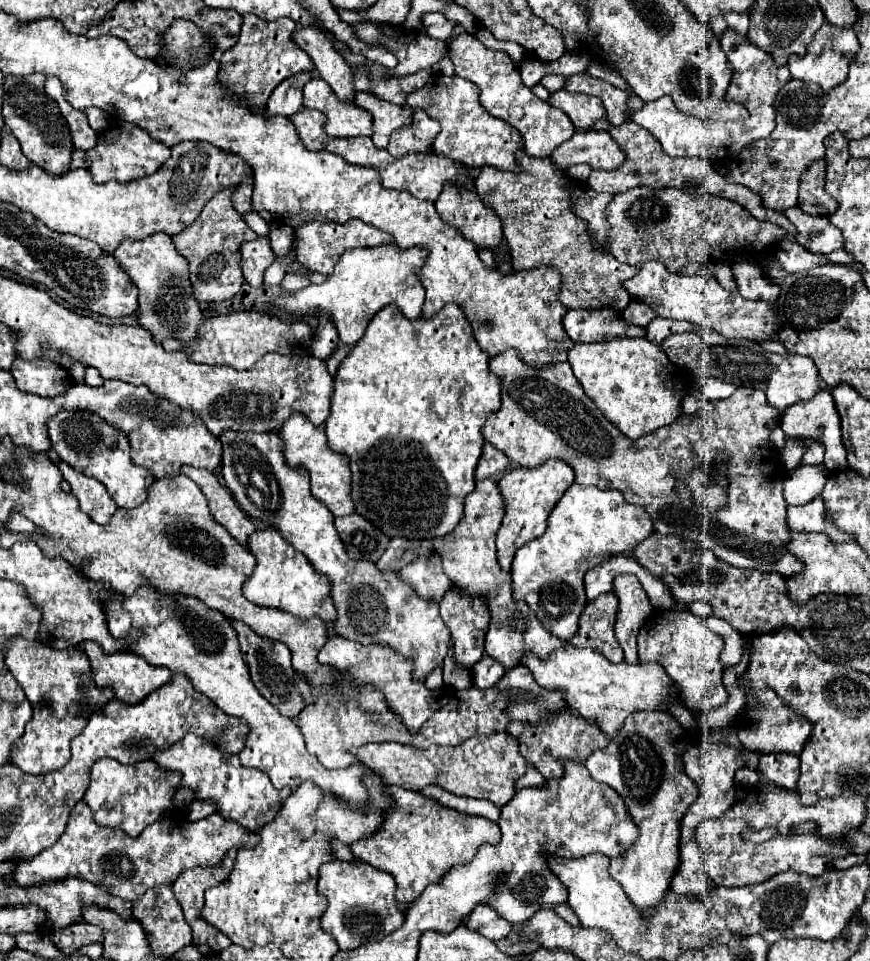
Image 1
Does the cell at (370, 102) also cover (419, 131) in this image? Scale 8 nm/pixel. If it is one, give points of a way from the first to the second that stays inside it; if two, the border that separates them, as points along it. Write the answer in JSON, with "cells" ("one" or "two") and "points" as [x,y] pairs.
{"cells":"two","points":[[388,149],[389,143],[392,141],[393,133],[397,133],[397,131],[400,131],[401,129],[405,129],[411,126],[413,120],[410,108]]}

